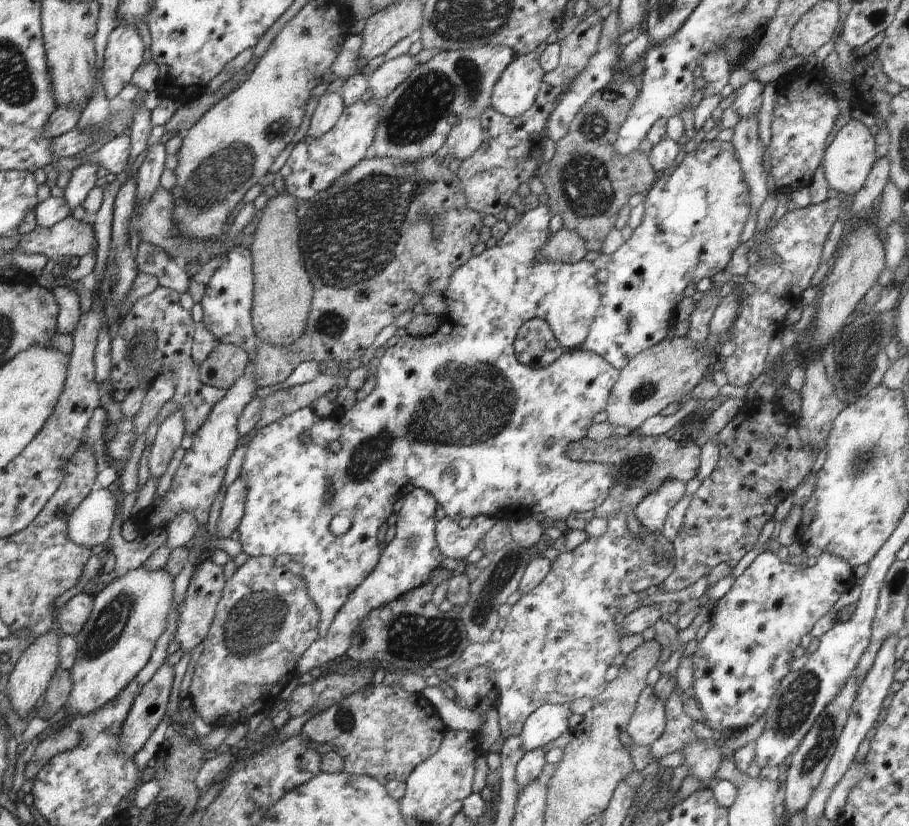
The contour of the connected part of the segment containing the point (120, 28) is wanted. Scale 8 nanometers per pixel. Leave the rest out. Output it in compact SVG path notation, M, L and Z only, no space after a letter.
M118 24L110 33L101 66L103 91L108 100L118 97L120 91L131 82L134 71L143 63L144 49L145 47L142 45L142 38L139 36L137 28Z

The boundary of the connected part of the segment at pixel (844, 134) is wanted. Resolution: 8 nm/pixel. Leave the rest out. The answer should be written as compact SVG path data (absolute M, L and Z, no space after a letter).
M855 114L825 150L822 165L830 188L841 192L841 195L843 193L843 196L853 197L864 186L876 158L875 137L870 120L864 115Z

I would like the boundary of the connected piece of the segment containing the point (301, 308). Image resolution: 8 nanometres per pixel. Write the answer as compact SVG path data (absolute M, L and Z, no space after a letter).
M270 192L264 213L250 236L254 279L252 324L262 343L277 347L294 344L301 337L311 309L313 286L298 246L297 206L303 202L286 192L281 195Z

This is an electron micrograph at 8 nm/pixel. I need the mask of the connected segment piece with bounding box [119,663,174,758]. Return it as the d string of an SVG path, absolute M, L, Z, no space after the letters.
M162 663L154 676L142 687L138 696L135 696L119 736L123 755L133 758L156 730L167 711L173 677L173 667Z

